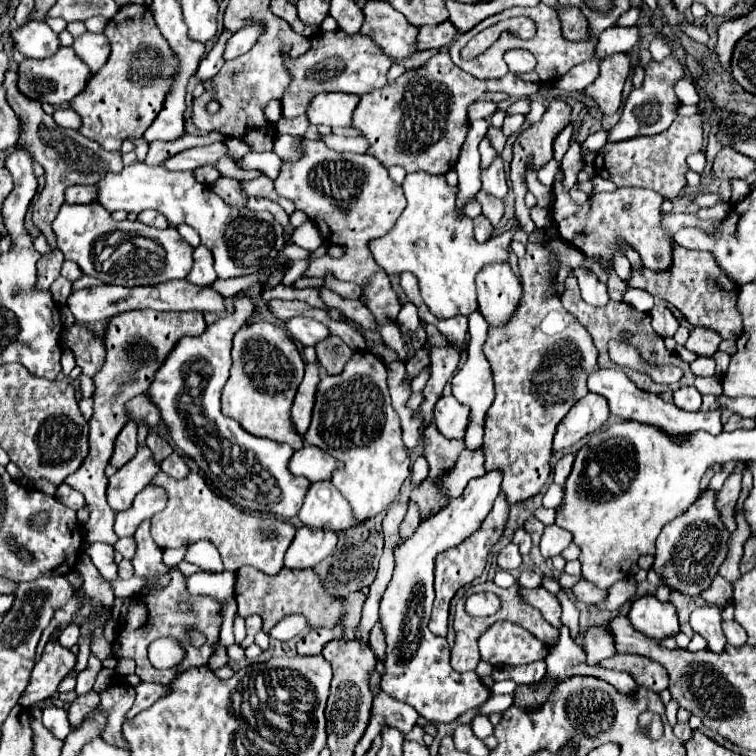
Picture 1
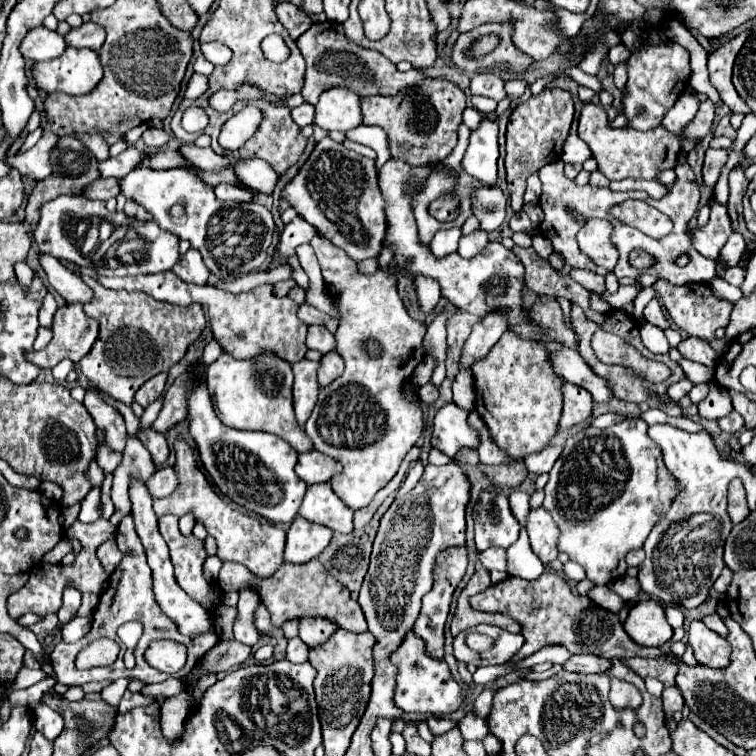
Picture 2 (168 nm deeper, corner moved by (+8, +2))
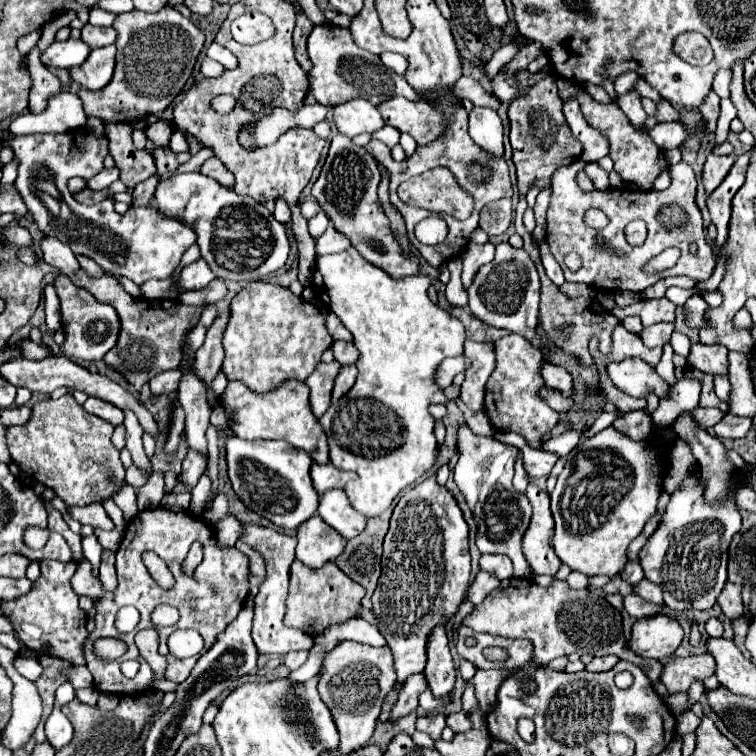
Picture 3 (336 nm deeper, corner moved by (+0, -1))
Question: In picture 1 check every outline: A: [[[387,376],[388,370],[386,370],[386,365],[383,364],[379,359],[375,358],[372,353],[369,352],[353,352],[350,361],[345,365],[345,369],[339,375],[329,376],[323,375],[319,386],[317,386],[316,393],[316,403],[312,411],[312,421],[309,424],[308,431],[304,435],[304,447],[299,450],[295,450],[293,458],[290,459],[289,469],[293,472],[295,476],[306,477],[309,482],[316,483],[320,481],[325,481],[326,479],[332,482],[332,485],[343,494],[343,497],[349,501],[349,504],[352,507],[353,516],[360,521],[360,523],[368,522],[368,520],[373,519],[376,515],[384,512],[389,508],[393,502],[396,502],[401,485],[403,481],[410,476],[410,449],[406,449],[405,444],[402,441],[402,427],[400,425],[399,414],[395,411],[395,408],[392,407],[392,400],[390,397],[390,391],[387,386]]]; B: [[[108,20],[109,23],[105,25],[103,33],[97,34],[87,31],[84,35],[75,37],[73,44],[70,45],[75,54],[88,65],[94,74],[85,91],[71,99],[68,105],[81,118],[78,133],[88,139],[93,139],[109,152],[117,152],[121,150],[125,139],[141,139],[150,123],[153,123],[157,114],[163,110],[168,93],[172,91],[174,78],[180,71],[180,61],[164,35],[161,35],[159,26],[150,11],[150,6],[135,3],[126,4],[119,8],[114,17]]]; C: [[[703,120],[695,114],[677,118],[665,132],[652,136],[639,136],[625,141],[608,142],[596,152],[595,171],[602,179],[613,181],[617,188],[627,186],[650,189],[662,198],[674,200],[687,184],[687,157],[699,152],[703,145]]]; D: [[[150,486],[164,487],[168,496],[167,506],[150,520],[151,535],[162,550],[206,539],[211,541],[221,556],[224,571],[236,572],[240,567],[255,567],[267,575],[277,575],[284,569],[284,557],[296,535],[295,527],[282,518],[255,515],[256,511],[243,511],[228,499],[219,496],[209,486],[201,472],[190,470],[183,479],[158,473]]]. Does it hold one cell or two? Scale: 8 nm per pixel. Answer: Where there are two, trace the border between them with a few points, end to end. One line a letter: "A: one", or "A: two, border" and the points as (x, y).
A: two, border (305, 443), (323, 448), (340, 462), (340, 466), (330, 476), (330, 479)
B: two, border (104, 33), (110, 50), (106, 61), (96, 73)
C: one
D: one

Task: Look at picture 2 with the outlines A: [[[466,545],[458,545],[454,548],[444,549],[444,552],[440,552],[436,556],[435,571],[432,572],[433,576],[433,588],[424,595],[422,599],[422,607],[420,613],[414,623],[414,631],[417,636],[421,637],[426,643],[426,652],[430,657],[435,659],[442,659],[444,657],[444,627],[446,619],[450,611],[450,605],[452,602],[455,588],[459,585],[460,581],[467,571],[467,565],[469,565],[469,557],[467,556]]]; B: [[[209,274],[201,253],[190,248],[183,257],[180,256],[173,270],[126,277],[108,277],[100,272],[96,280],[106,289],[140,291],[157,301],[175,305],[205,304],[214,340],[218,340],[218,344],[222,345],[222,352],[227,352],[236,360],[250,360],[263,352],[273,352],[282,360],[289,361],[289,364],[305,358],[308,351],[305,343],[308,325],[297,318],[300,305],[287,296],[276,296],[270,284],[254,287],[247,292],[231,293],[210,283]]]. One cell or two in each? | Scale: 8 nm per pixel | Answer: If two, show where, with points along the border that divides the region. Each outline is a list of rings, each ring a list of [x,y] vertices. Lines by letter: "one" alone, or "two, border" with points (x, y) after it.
A: one
B: two, border (173, 270), (185, 282), (197, 285), (209, 283)

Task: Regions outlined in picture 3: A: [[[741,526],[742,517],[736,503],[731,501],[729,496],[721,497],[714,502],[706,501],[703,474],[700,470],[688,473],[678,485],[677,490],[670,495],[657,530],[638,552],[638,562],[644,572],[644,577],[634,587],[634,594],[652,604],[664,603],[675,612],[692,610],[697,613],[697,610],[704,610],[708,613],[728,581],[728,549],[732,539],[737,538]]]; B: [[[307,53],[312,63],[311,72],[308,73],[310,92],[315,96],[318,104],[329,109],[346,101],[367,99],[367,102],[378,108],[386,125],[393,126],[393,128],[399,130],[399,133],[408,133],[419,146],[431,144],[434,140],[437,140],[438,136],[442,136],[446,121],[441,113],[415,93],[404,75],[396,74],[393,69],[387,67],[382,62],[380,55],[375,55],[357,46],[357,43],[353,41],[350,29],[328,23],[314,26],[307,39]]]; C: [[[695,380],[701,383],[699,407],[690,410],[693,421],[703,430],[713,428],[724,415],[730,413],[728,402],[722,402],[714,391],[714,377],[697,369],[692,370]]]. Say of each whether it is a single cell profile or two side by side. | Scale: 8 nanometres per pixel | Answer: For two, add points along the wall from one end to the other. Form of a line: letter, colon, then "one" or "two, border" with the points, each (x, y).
A: two, border (643, 577), (652, 581), (662, 591), (664, 602)
B: two, border (422, 99), (411, 100), (402, 95), (396, 95), (381, 102), (376, 107)
C: two, border (699, 407), (714, 406), (724, 414)

